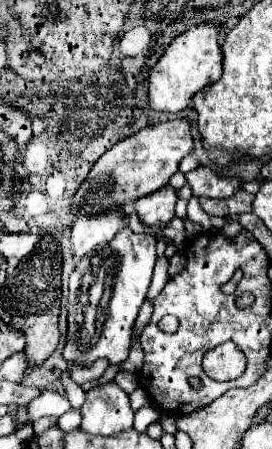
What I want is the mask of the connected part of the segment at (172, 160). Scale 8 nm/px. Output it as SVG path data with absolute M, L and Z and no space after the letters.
M187 119L165 121L157 125L149 125L131 137L123 139L115 147L111 147L99 161L93 165L91 173L83 181L77 191L75 203L85 213L99 213L109 207L121 207L129 201L139 199L141 195L153 193L169 183L171 175L177 173L177 167L185 155L193 151L193 135L191 123Z

